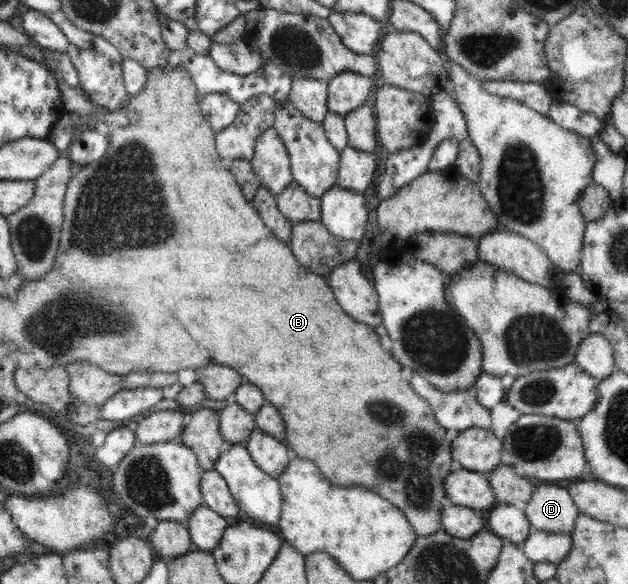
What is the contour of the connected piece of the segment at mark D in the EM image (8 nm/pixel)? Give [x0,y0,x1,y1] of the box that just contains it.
[524,485,581,534]

